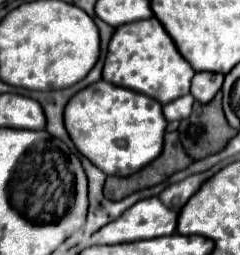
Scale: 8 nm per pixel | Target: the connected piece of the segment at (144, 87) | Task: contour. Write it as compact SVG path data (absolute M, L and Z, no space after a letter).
M157 18L123 24L115 30L111 44L109 44L105 68L103 68L105 82L147 94L147 96L159 100L161 104L169 104L169 102L189 94L193 76L195 76L195 70L177 52L173 40L169 38L169 34L165 32L165 28L161 26L161 22Z

